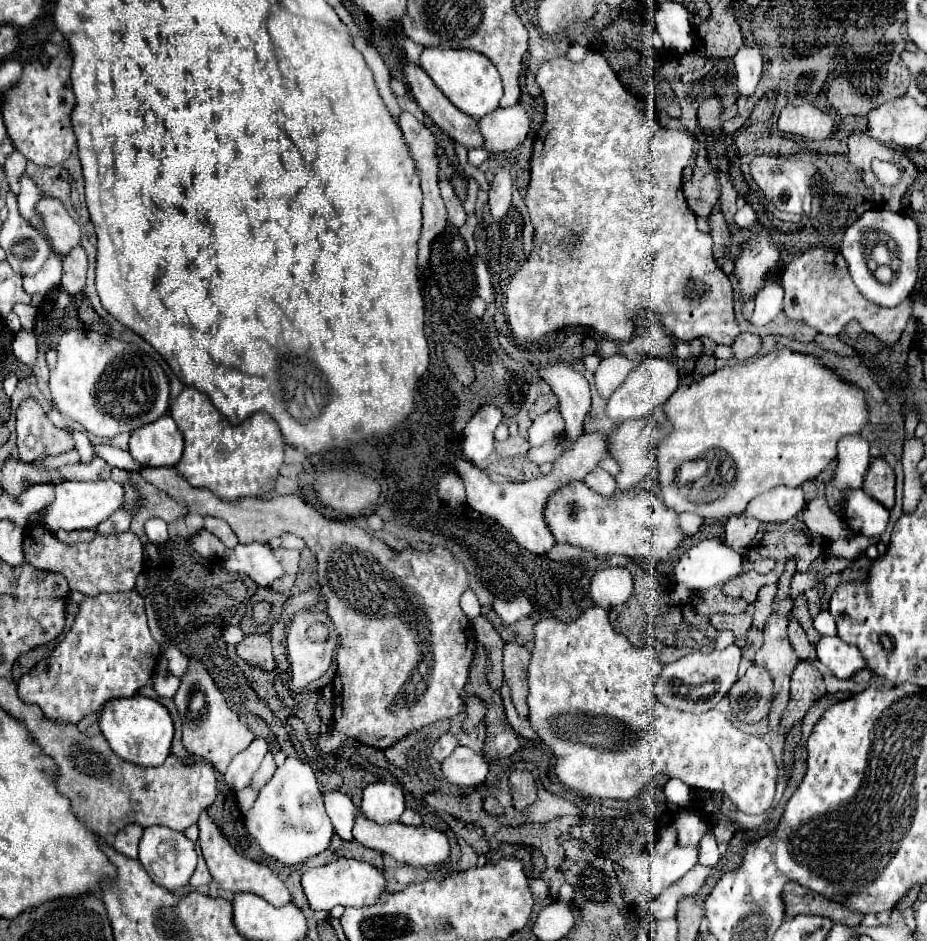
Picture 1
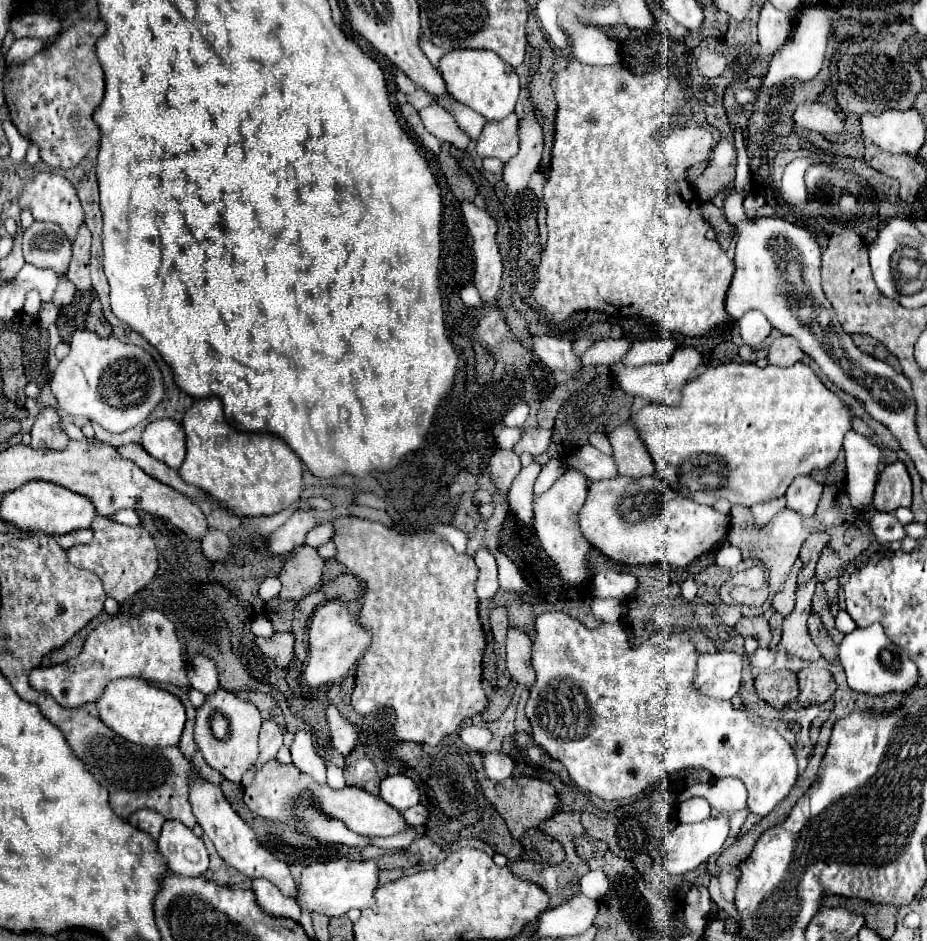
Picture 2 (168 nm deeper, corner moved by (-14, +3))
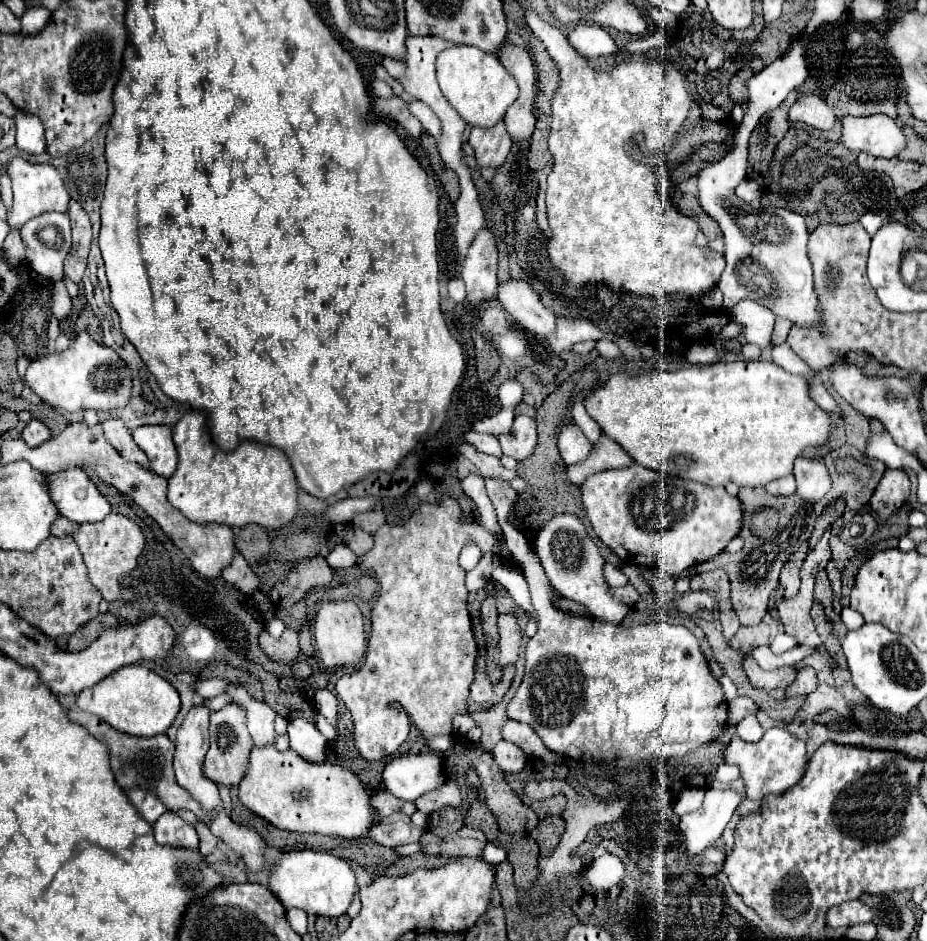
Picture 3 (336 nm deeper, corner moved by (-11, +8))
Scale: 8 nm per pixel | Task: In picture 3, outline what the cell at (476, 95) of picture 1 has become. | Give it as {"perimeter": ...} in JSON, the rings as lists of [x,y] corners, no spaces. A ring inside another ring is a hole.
{"perimeter":[[[453,46],[441,52],[437,56],[437,80],[443,96],[469,126],[495,126],[519,94],[515,78],[501,66],[499,58],[475,46]]]}

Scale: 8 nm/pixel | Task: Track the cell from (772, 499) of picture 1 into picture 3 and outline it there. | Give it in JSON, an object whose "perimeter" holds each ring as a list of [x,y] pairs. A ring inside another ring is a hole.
{"perimeter":[[[795,460],[795,480],[797,480],[797,494],[805,500],[821,500],[829,488],[831,478],[823,460]]]}

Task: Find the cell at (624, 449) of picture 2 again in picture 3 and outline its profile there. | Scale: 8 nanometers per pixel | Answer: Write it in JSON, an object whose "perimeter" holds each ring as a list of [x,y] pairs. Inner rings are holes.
{"perimeter":[[[601,436],[599,442],[593,446],[589,458],[583,460],[581,464],[567,466],[565,474],[575,486],[581,486],[585,482],[585,478],[595,474],[595,472],[613,470],[613,468],[625,468],[631,462],[633,460],[627,456],[627,452],[621,446],[617,446],[617,442],[607,440],[607,436]]]}

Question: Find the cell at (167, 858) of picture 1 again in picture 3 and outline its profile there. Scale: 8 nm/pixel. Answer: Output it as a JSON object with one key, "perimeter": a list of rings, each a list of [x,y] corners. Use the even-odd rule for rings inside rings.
{"perimeter":[[[165,812],[157,820],[155,840],[159,844],[181,846],[181,848],[189,848],[189,850],[195,850],[199,846],[199,838],[197,838],[195,828],[191,824],[187,824],[185,820],[181,820],[175,812]]]}

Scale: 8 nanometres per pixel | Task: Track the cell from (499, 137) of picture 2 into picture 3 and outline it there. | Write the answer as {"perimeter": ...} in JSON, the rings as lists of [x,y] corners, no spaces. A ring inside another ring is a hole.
{"perimeter":[[[501,120],[493,128],[471,128],[469,144],[473,146],[475,160],[479,166],[499,168],[509,154],[511,138]]]}

